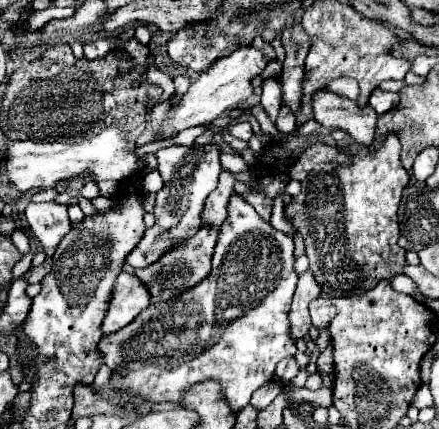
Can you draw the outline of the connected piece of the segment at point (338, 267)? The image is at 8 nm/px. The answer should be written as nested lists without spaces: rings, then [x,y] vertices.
[[[332,131],[332,137],[340,145],[348,147],[348,157],[352,157],[352,163],[334,165],[330,173],[310,173],[302,181],[302,191],[284,207],[284,213],[304,237],[306,255],[310,259],[310,273],[314,273],[322,295],[360,297],[362,293],[374,289],[378,281],[400,275],[402,267],[406,265],[406,249],[398,247],[398,205],[402,199],[402,191],[410,181],[410,175],[400,163],[400,141],[394,133],[384,139],[384,143],[378,147],[378,153],[374,155],[366,145],[356,143],[348,133]]]

